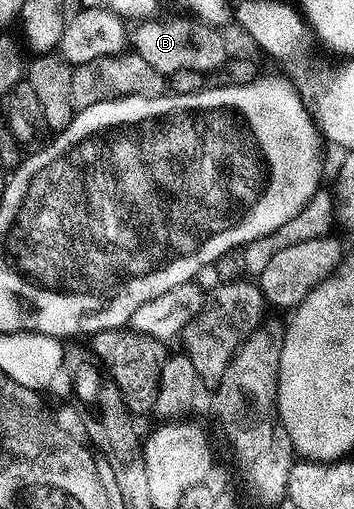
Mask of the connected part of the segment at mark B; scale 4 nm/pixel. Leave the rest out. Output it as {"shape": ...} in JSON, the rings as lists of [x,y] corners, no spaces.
{"shape":[[[153,16],[143,19],[139,23],[140,26],[136,31],[131,31],[130,42],[134,45],[135,53],[142,56],[144,60],[152,68],[158,68],[158,72],[165,76],[178,72],[179,70],[202,70],[205,72],[213,72],[223,67],[224,63],[228,61],[230,57],[230,51],[228,46],[224,43],[224,38],[220,35],[221,31],[215,26],[210,26],[206,22],[201,22],[199,18],[195,16],[184,16],[188,18],[160,18],[161,16]]]}

